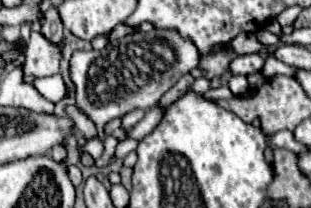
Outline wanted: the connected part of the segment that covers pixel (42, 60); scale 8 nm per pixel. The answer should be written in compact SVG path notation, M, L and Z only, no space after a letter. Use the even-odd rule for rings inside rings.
M32 31L24 51L24 79L32 83L32 79L36 77L56 75L60 71L62 51L64 41L60 45L54 45L42 33Z

